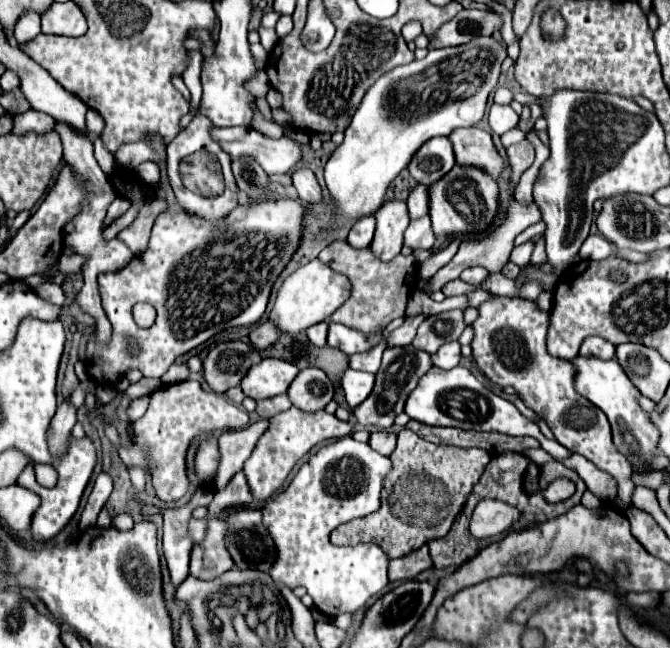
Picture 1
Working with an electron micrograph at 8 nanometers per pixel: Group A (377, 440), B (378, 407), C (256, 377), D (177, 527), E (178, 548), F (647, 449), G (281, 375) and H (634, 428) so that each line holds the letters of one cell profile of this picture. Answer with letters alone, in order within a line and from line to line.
A
B
C G
D E
F H

